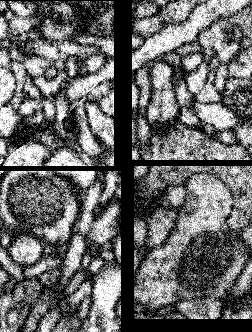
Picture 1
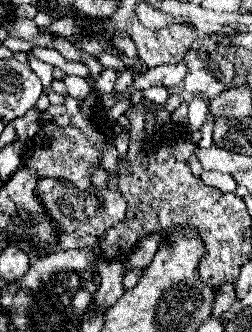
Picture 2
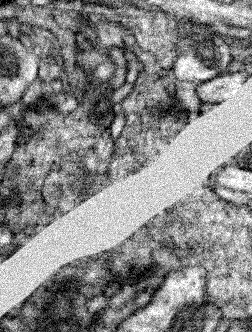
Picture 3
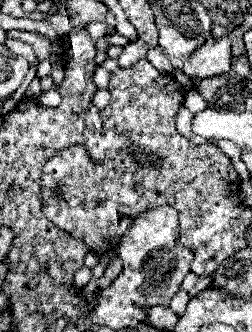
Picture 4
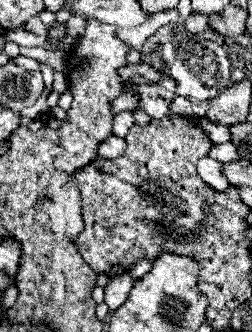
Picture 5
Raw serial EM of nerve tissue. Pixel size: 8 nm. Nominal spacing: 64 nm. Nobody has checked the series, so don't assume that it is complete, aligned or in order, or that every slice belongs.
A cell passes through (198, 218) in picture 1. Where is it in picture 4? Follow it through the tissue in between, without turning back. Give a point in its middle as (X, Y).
(149, 266)

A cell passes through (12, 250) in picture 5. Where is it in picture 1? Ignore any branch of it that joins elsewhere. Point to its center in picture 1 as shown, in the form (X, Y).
(25, 251)

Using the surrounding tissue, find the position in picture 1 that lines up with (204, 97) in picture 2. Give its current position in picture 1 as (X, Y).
(218, 59)

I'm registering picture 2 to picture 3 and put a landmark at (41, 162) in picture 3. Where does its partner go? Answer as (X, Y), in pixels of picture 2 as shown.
(47, 176)

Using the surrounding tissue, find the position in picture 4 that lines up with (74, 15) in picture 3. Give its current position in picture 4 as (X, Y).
(59, 18)

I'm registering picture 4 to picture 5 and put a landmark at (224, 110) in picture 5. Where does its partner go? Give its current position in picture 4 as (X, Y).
(204, 65)

